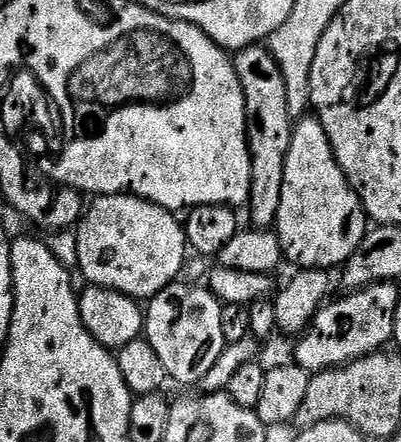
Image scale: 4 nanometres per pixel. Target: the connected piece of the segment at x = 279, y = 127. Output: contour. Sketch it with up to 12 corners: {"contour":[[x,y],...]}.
{"contour":[[269,46],[233,56],[252,161],[250,219],[280,213],[295,120]]}

